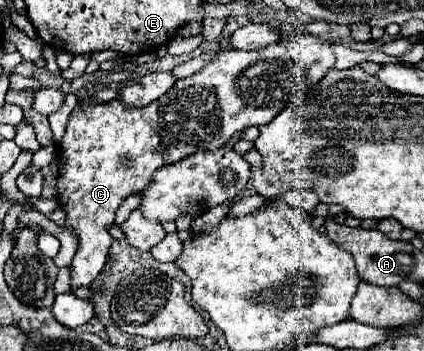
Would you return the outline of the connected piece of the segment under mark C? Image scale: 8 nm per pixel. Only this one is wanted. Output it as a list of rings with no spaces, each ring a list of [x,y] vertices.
[[[295,36],[281,38],[275,44],[269,44],[259,50],[219,50],[211,62],[205,64],[199,72],[181,78],[175,86],[163,94],[159,100],[151,102],[143,108],[127,108],[121,100],[109,100],[91,104],[89,100],[79,100],[73,108],[67,130],[63,138],[55,144],[57,156],[63,162],[57,176],[57,202],[65,212],[65,228],[69,228],[77,240],[77,252],[71,264],[71,286],[89,286],[97,274],[103,270],[109,246],[113,244],[113,236],[109,234],[109,226],[115,222],[115,212],[121,202],[147,188],[153,180],[153,174],[167,164],[179,162],[199,150],[217,150],[225,146],[225,142],[235,134],[243,132],[249,126],[269,124],[283,108],[289,94],[309,90],[323,72],[335,66],[335,54],[327,42],[317,36]]]

